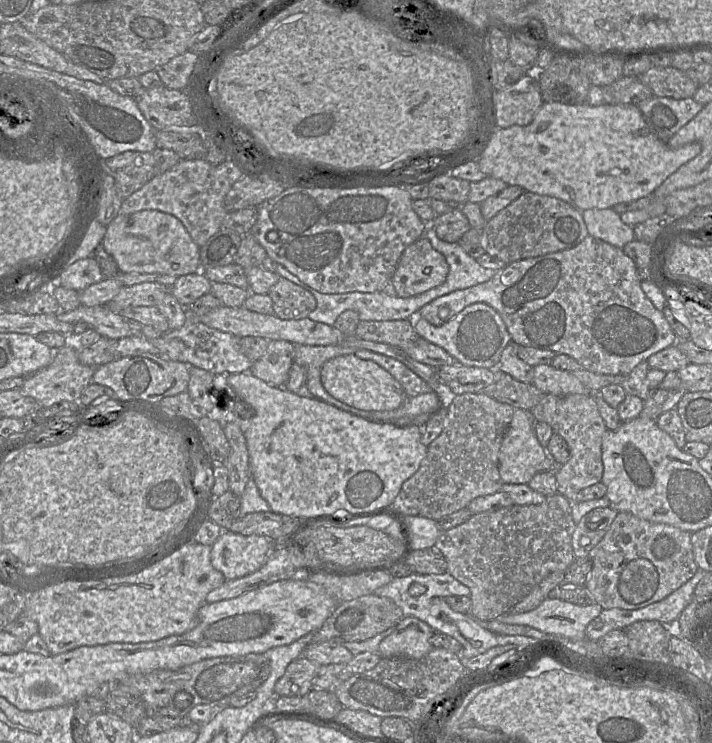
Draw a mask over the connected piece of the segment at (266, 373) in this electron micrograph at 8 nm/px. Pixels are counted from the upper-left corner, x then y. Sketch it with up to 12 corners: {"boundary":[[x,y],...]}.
{"boundary":[[270,340],[250,373],[284,387],[294,363],[294,344]]}

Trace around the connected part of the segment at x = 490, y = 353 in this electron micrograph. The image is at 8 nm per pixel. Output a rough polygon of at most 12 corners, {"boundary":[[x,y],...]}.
{"boundary":[[482,302],[434,326],[409,319],[421,338],[465,366],[497,369],[511,336]]}

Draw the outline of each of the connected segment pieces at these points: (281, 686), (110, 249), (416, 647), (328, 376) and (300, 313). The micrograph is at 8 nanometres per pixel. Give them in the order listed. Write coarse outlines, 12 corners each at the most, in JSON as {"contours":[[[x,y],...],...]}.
{"contours":[[[303,656],[276,682],[277,696],[305,696],[320,665]],[[118,214],[102,245],[122,272],[178,277],[200,247],[178,218]],[[403,618],[378,647],[381,658],[420,659],[434,630]],[[340,355],[321,368],[332,397],[394,410],[406,397],[377,363]],[[281,276],[268,295],[273,315],[307,318],[316,308],[310,292]]]}

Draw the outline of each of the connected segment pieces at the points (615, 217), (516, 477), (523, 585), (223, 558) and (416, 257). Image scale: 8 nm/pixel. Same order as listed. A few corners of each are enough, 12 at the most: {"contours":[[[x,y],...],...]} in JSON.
{"contours":[[[612,208],[587,209],[588,234],[618,248],[635,240]],[[517,408],[499,452],[505,484],[528,484],[547,450]],[[571,502],[474,514],[434,547],[471,616],[509,612],[576,559]],[[223,530],[211,563],[226,580],[252,574],[276,541]],[[421,237],[402,251],[391,282],[407,298],[441,285],[445,257]]]}

